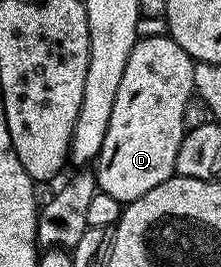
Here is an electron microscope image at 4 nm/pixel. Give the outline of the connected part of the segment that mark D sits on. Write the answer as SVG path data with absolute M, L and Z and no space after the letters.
M169 35L160 37L139 36L138 42L132 47L132 55L128 55L128 67L124 67L124 75L120 78L120 87L116 90L116 104L112 106L112 119L108 123L108 135L104 135L104 147L100 147L98 152L96 185L101 192L112 195L112 199L117 201L129 203L140 199L140 195L148 195L148 191L152 191L152 187L160 187L160 183L164 183L168 178L175 176L176 155L180 155L180 143L187 135L184 125L184 109L188 104L188 99L196 93L194 88L195 64L194 58L188 55L188 51L184 51L184 47L180 47L180 43L176 43Z

